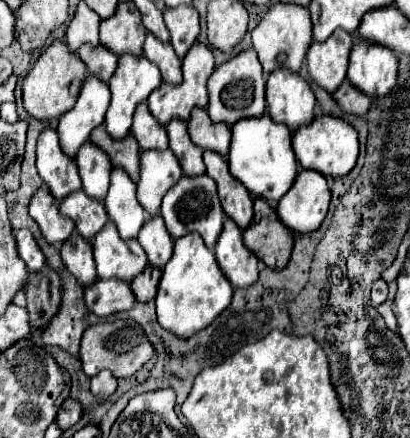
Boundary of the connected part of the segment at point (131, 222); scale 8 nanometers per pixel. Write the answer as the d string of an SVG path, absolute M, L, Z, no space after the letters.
M119 167L111 169L111 183L105 197L105 207L109 219L117 225L123 239L137 237L139 227L143 227L143 221L147 219L147 213L135 197L133 179Z

